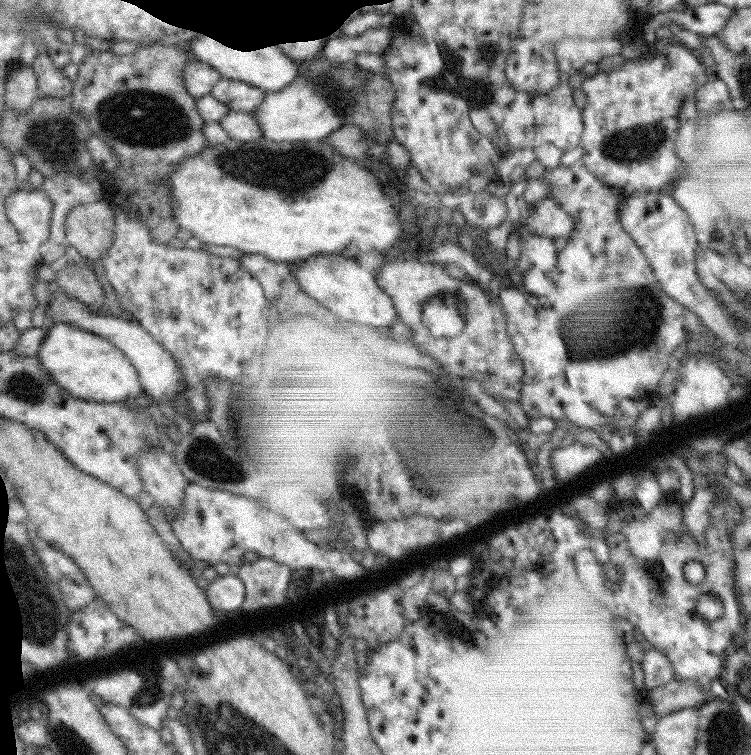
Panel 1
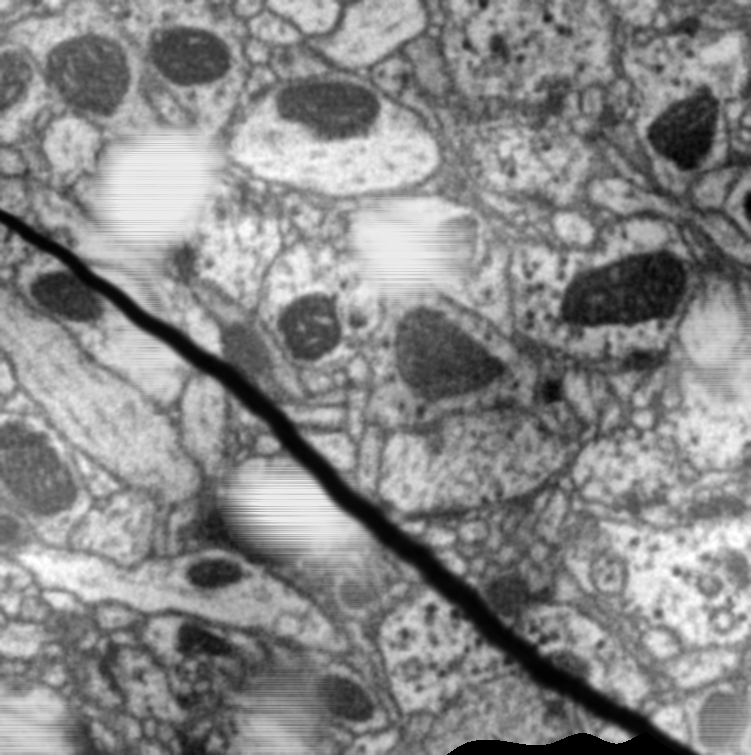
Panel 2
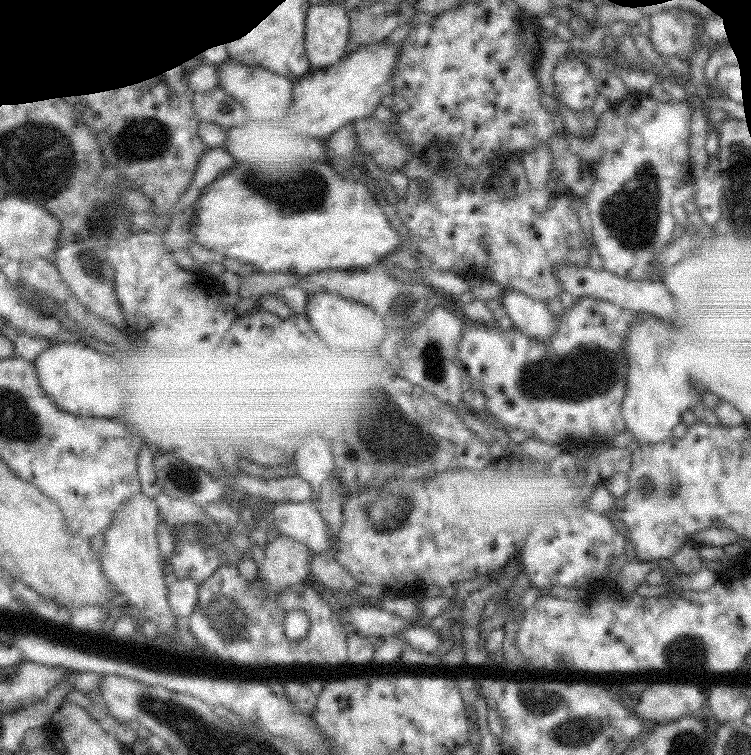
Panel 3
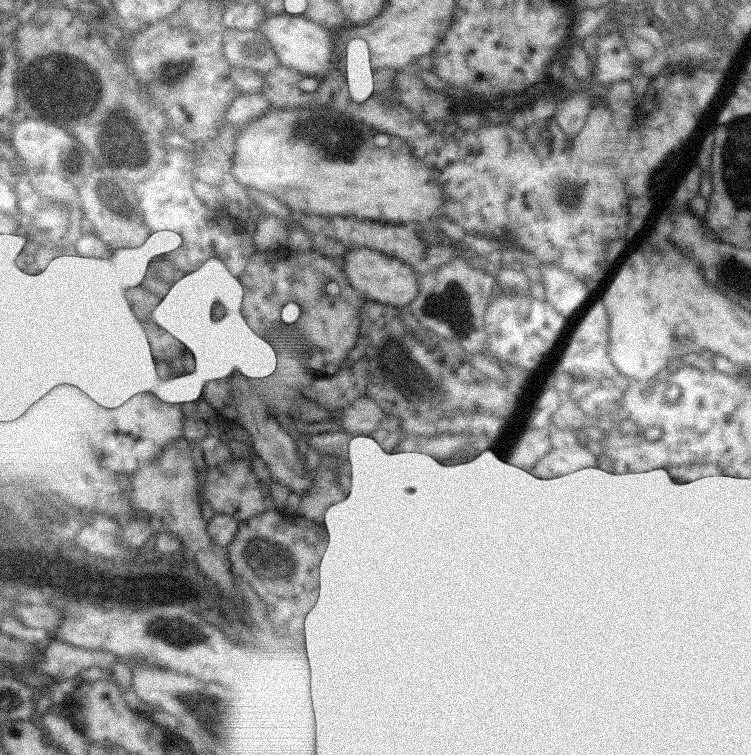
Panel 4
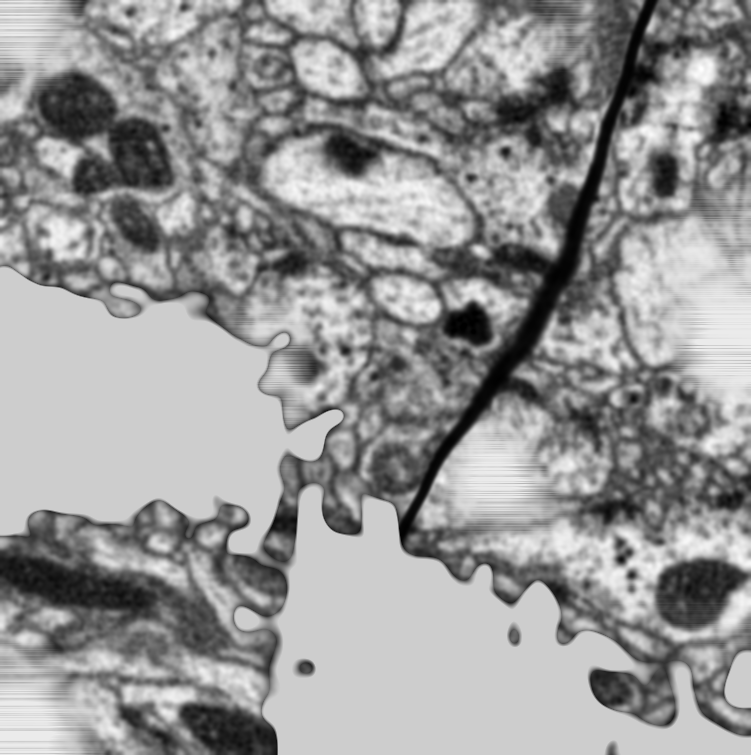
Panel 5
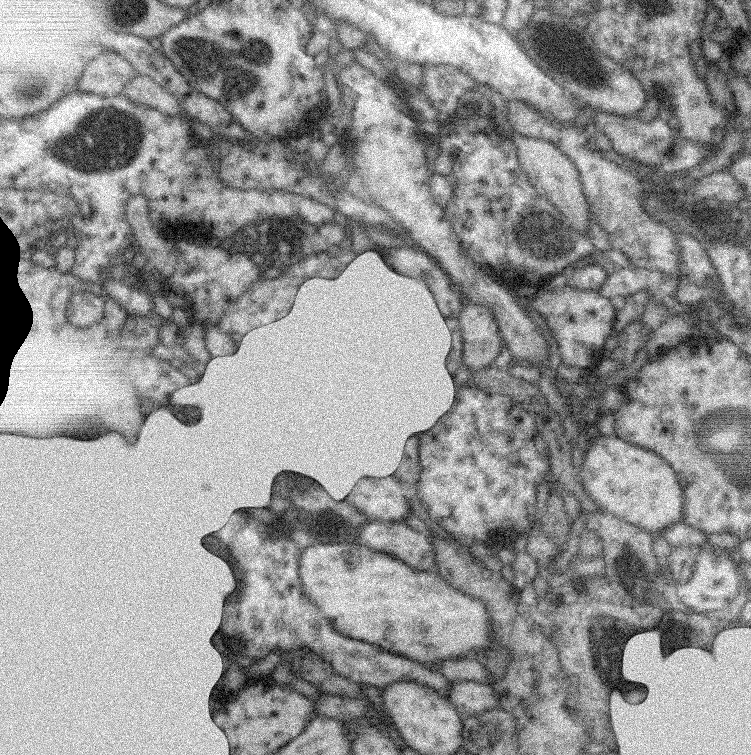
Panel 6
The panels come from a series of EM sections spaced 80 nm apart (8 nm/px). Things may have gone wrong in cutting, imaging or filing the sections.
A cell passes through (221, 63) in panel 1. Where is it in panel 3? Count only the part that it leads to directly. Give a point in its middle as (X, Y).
(268, 98)

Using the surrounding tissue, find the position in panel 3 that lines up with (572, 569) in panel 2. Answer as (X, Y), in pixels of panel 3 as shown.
(528, 652)

